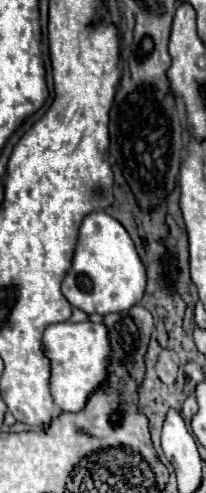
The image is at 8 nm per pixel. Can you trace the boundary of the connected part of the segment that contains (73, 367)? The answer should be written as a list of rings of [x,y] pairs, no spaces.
[[[60,322],[46,328],[42,336],[44,354],[50,360],[50,394],[64,412],[78,412],[84,408],[88,394],[104,380],[108,364],[108,332],[104,324],[92,322]]]

